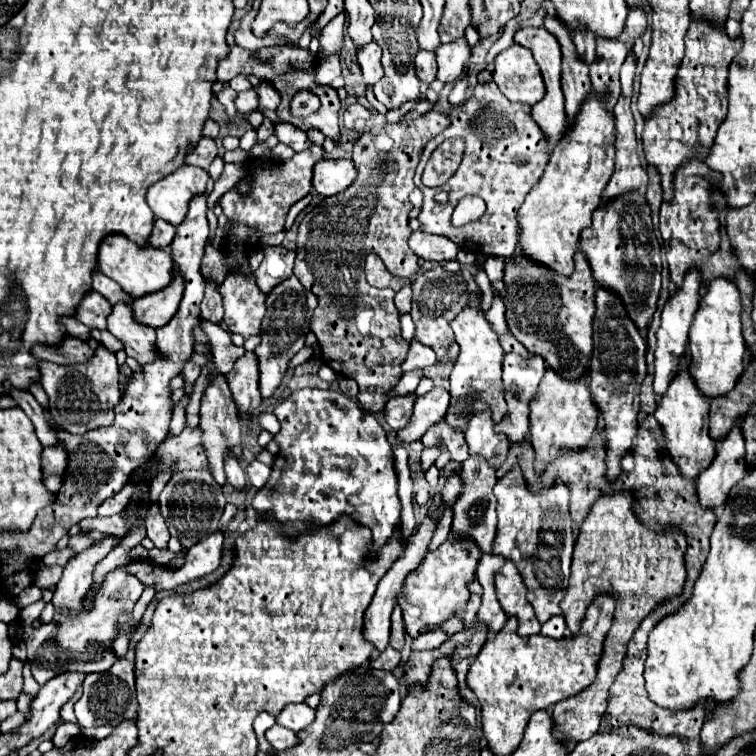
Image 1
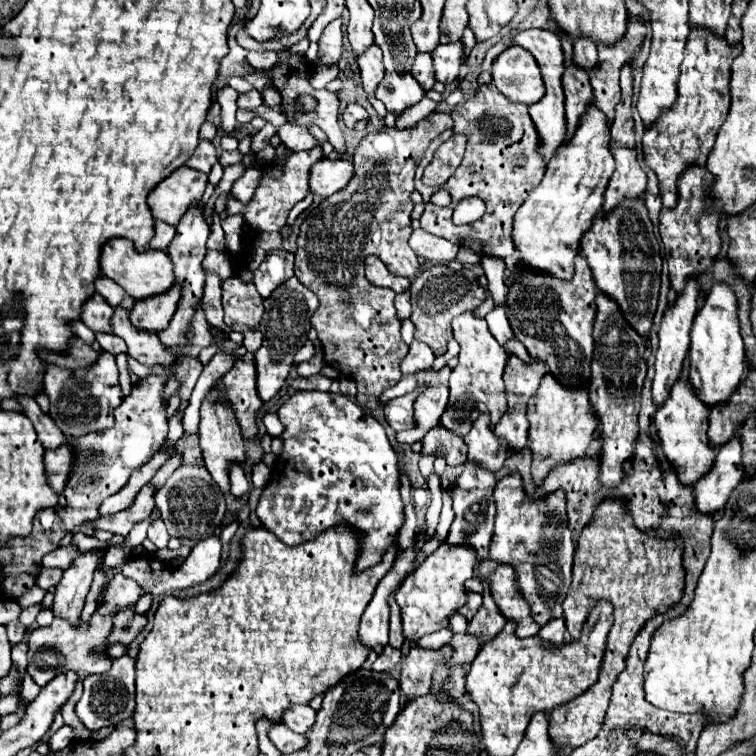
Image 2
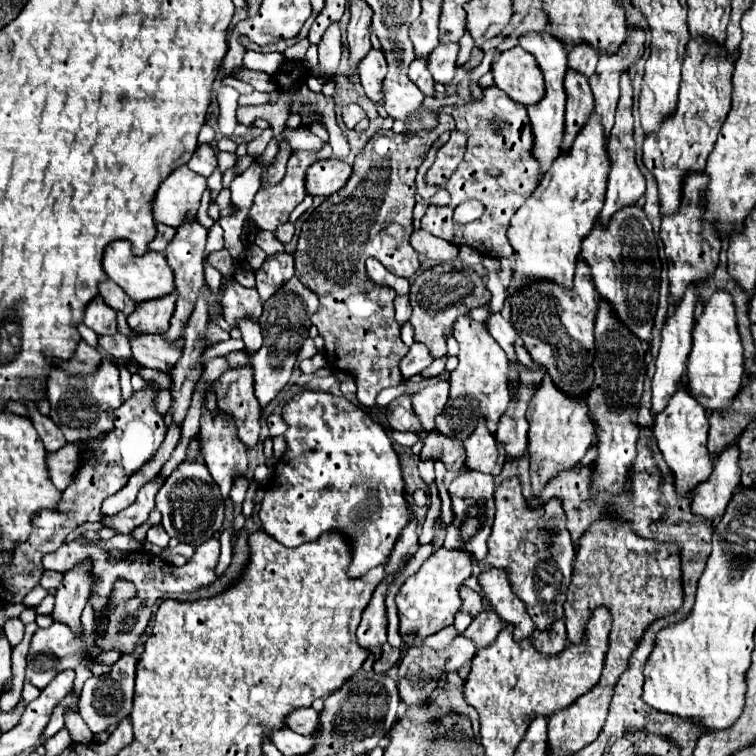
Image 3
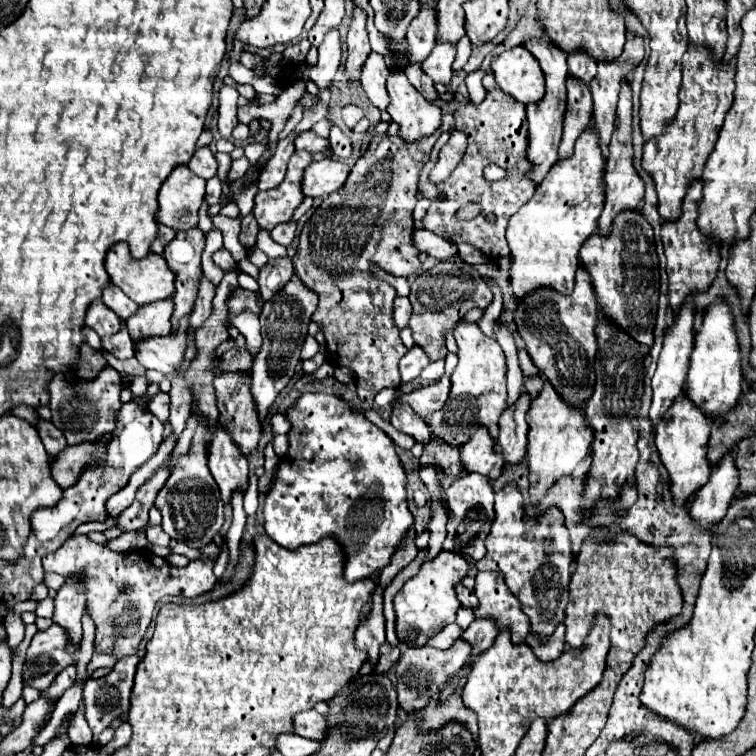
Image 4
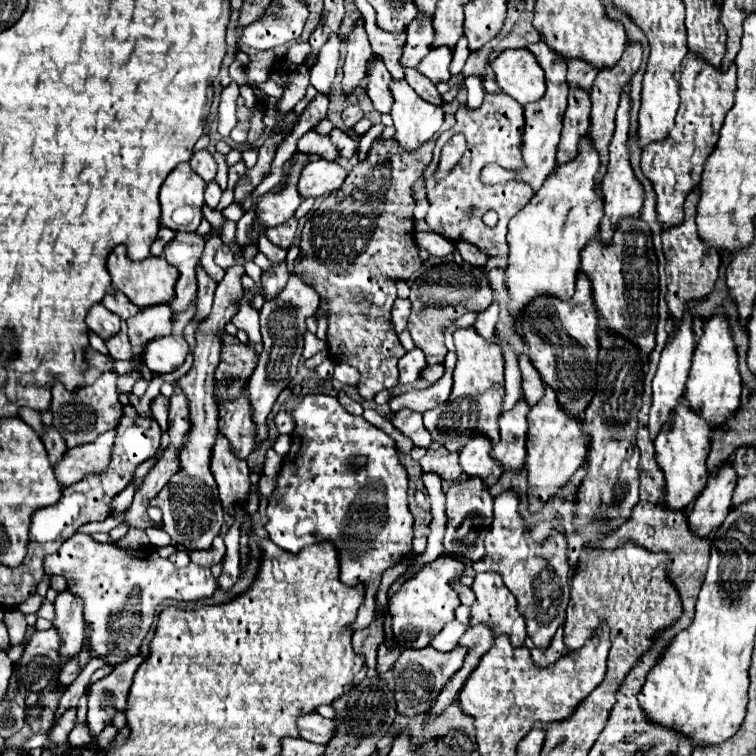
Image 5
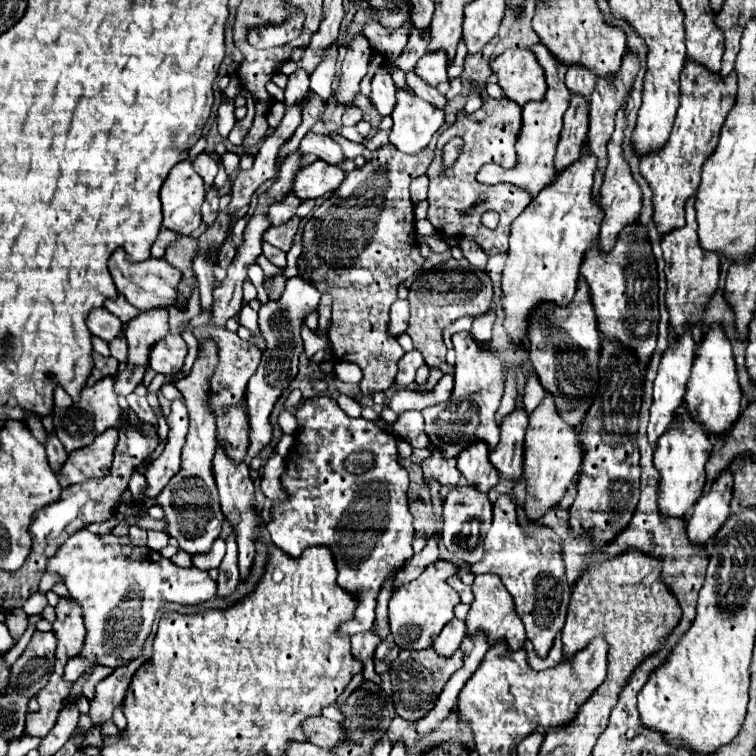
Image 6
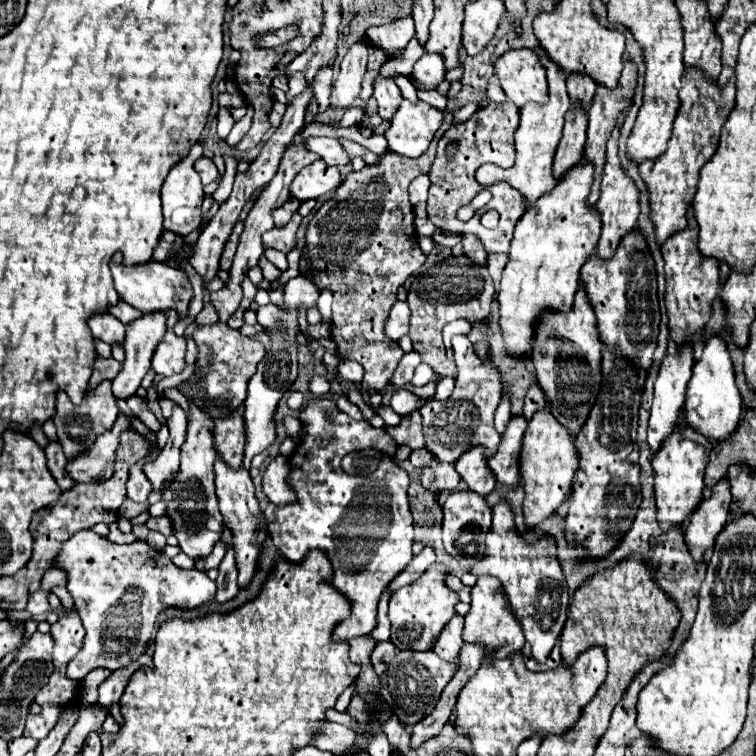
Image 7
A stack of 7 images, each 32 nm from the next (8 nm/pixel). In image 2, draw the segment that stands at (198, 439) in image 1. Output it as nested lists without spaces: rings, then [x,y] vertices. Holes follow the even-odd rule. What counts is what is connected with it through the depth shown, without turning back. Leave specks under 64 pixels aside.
[[[198,434],[192,436],[182,436],[176,444],[174,450],[182,452],[182,464],[204,464],[200,444],[198,444]]]

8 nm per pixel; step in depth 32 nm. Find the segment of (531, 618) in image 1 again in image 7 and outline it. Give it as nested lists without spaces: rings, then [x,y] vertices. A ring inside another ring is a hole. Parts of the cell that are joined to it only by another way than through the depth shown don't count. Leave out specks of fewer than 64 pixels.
[[[480,576],[478,584],[472,588],[472,608],[466,614],[466,626],[462,630],[462,640],[468,644],[480,644],[484,646],[486,658],[504,658],[514,652],[518,652],[524,646],[524,634],[514,618],[512,612],[508,612],[508,604],[502,596],[500,582],[492,576]]]

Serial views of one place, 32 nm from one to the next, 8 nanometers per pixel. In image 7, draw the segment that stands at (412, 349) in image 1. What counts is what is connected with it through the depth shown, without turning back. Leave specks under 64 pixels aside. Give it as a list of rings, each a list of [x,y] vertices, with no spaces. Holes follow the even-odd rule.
[[[416,352],[404,354],[400,364],[398,364],[398,368],[396,368],[396,372],[390,379],[390,383],[394,384],[394,386],[406,386],[410,382],[410,378],[412,378],[412,374],[414,374],[418,364],[420,364],[420,356]]]

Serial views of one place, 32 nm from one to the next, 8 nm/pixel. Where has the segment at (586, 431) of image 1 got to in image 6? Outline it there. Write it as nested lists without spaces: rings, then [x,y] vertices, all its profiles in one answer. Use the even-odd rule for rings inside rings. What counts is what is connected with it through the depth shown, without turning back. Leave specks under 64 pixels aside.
[[[546,394],[544,402],[530,414],[530,424],[524,438],[524,480],[526,502],[524,510],[528,520],[540,520],[548,510],[558,506],[568,490],[574,474],[580,470],[582,448],[578,444],[578,432],[564,424],[554,408],[552,396]]]

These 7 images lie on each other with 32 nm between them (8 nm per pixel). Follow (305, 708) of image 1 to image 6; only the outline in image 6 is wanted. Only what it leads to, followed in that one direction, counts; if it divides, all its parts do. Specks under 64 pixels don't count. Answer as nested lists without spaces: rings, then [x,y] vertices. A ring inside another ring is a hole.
[[[318,716],[318,718],[308,718],[308,720],[304,722],[304,732],[306,732],[306,736],[308,736],[308,740],[310,740],[312,744],[316,744],[316,746],[320,746],[320,748],[328,748],[328,750],[332,750],[332,748],[336,748],[338,744],[350,740],[350,736],[348,736],[348,732],[342,728],[342,724],[332,722],[332,720],[328,720],[328,718],[322,718],[322,716]]]

